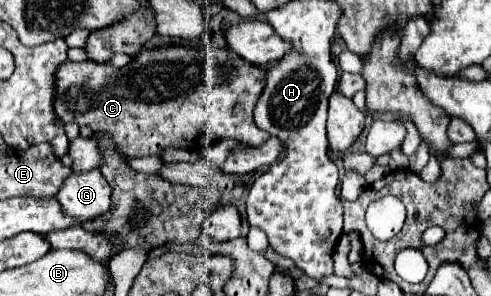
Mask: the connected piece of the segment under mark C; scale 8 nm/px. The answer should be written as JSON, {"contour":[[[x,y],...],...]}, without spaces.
{"contour":[[[161,47],[161,49],[141,49],[133,63],[123,69],[113,67],[111,63],[93,63],[93,61],[65,61],[55,71],[55,97],[53,113],[63,123],[87,125],[95,133],[109,133],[117,151],[123,157],[161,157],[159,149],[205,149],[221,139],[233,137],[251,145],[263,145],[269,135],[261,131],[253,121],[253,107],[261,87],[265,87],[265,71],[245,63],[245,59],[235,59],[233,51],[227,47],[203,51],[191,47]]]}

